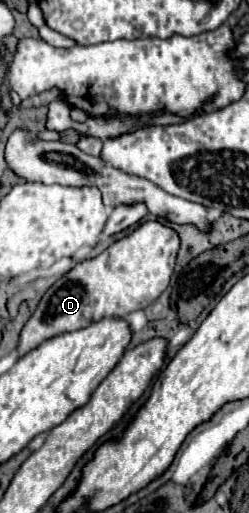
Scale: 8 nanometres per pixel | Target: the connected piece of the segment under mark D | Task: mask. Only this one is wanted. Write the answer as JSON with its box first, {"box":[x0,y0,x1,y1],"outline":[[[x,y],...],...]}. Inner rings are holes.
{"box":[19,220,179,354],"outline":[[[147,220],[129,236],[119,238],[107,250],[91,260],[79,262],[61,276],[41,298],[37,310],[25,324],[19,340],[19,354],[27,354],[47,338],[79,330],[105,316],[127,316],[133,310],[149,306],[169,286],[179,252],[179,236],[173,228]]]}

